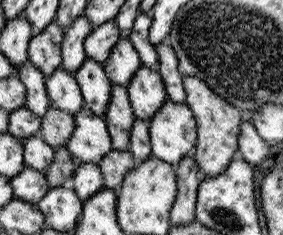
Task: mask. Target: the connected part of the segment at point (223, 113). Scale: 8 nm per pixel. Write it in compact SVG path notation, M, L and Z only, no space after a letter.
M183 76L184 104L195 121L197 142L191 157L205 178L215 178L224 173L230 160L237 157L237 145L241 126L241 111L218 98L204 82L194 76Z

